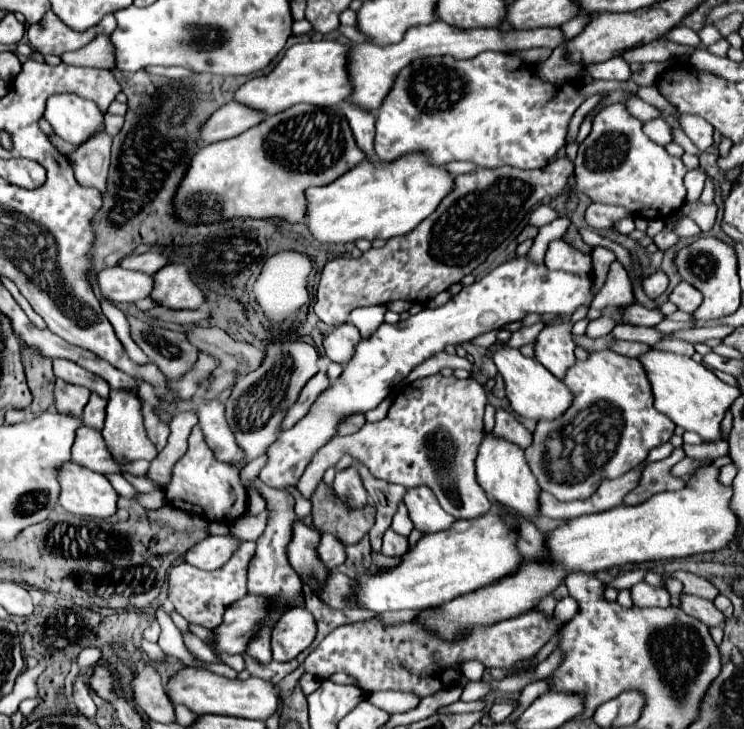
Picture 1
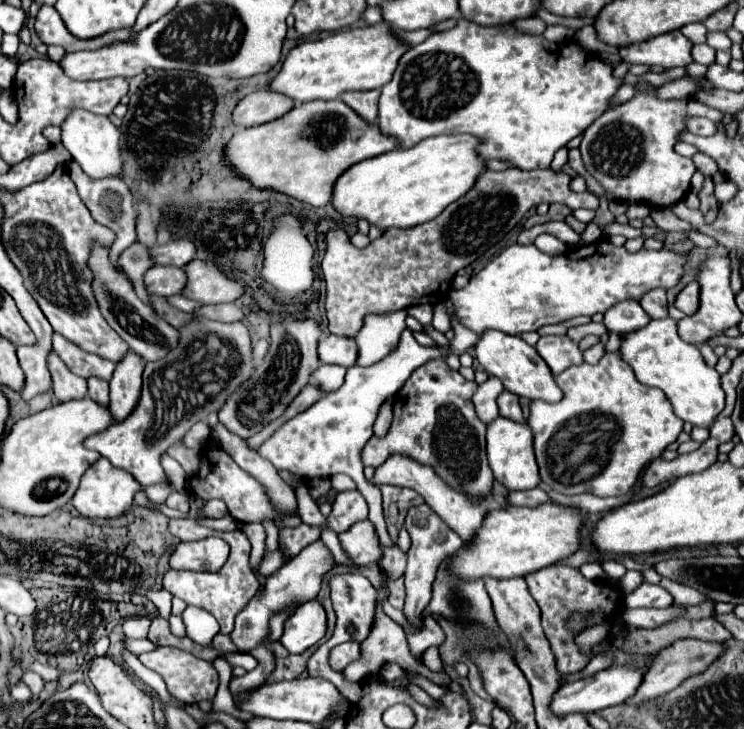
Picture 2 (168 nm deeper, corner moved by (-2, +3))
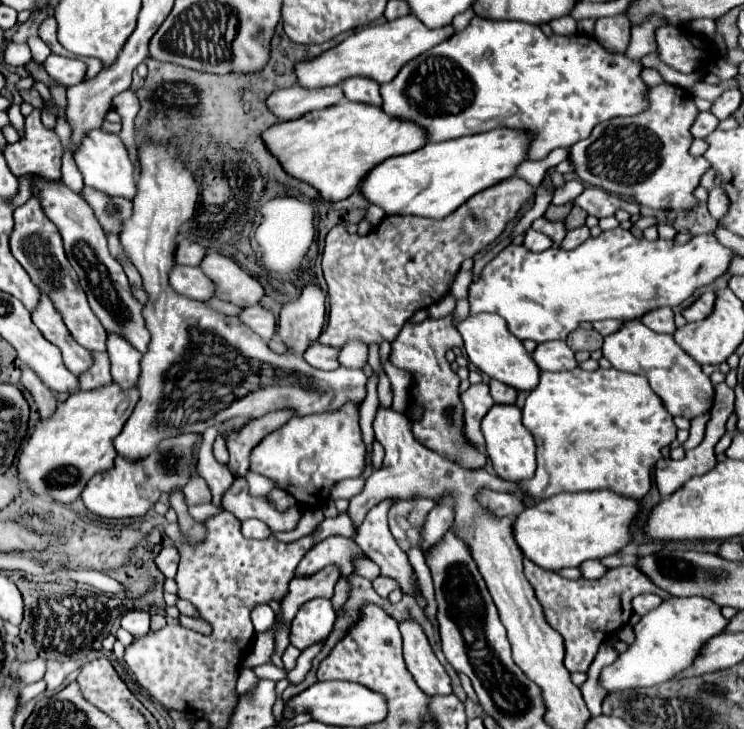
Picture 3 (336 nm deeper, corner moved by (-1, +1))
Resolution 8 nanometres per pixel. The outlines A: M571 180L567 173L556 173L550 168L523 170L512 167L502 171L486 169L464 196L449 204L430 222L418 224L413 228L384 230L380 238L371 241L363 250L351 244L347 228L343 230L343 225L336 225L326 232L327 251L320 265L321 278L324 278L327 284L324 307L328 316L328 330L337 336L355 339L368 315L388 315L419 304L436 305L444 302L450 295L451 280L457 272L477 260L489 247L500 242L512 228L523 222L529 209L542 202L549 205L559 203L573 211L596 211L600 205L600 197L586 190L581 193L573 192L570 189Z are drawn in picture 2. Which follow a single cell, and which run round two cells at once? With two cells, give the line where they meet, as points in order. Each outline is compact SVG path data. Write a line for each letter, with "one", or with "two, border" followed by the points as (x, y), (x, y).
A: one

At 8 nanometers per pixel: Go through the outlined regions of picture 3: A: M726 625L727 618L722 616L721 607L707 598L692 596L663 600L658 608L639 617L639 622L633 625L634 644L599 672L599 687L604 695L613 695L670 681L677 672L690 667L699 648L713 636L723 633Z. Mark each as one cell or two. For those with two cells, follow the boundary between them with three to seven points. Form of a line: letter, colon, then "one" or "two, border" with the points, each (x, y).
A: one

